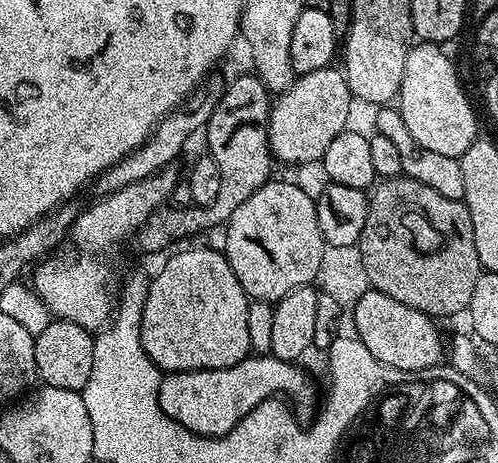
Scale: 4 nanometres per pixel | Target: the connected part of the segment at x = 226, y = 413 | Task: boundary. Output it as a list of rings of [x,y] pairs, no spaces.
[[[270,353],[246,357],[242,363],[235,367],[207,369],[206,371],[174,371],[162,378],[157,390],[157,401],[167,417],[174,419],[191,433],[206,437],[226,435],[239,421],[243,421],[243,417],[247,417],[247,413],[251,413],[251,409],[255,409],[255,405],[259,405],[265,399],[290,395],[295,402],[302,403],[305,407],[311,406],[313,403],[313,383],[305,376],[304,369],[297,366],[301,365],[277,359]]]

